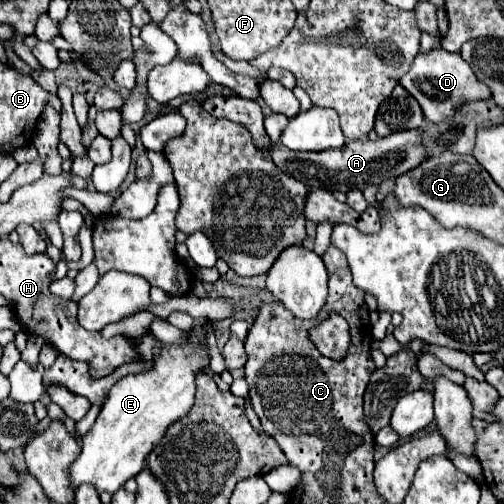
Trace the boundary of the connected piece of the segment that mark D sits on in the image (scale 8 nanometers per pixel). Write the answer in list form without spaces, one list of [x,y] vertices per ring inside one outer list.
[[[433,47],[427,53],[419,53],[409,73],[401,77],[401,85],[421,103],[425,119],[433,123],[453,117],[461,103],[491,97],[491,89],[475,77],[473,69],[463,61],[463,57],[459,53],[449,53],[443,47]]]

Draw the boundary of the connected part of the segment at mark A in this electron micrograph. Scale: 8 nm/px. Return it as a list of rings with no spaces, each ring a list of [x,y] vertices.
[[[399,131],[397,135],[389,135],[377,141],[349,141],[339,149],[325,151],[291,151],[281,143],[273,143],[269,147],[269,155],[273,163],[295,177],[297,181],[319,187],[327,191],[351,191],[365,189],[367,185],[379,185],[387,177],[399,177],[411,169],[415,169],[425,159],[425,149],[421,147],[421,131]]]

